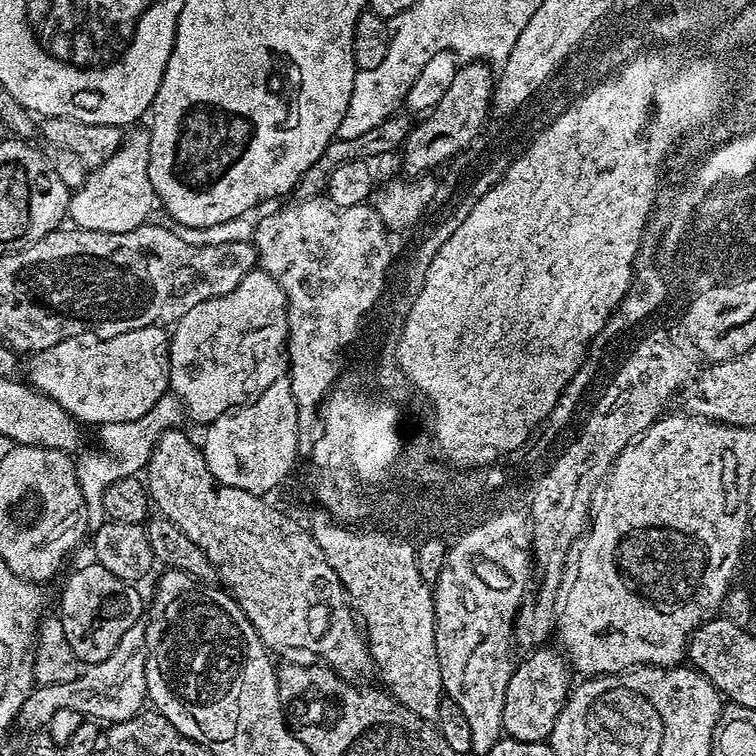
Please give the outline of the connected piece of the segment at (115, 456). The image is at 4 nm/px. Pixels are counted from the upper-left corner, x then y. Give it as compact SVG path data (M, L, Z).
M171 394L158 398L158 402L149 412L142 414L142 418L134 418L134 422L110 422L99 425L100 444L105 452L79 453L75 461L78 486L82 490L84 499L84 514L89 529L95 530L102 527L105 522L102 498L106 494L108 485L118 482L118 478L137 475L147 465L158 438L170 428L175 428L185 419L186 413L179 400Z

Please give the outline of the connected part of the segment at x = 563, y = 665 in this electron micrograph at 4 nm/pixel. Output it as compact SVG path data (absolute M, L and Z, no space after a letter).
M541 646L529 652L524 660L512 669L512 677L506 686L502 702L502 732L509 740L518 742L547 741L554 730L554 722L564 709L564 702L570 695L568 684L569 665L559 651L551 652L551 647Z

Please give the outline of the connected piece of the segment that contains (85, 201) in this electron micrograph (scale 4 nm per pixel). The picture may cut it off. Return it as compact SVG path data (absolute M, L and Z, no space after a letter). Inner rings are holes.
M136 126L132 137L121 143L120 149L102 166L91 169L82 187L75 189L68 198L67 219L77 228L91 232L122 234L149 223L157 207L156 191L150 182L150 138L149 129Z

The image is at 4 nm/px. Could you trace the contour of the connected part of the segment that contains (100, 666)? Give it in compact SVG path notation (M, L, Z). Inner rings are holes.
M140 621L122 634L121 641L109 658L89 665L72 681L35 687L20 707L19 721L34 732L50 725L58 710L78 712L82 718L94 719L106 724L129 720L143 711L147 701L145 664L148 657L147 625Z

